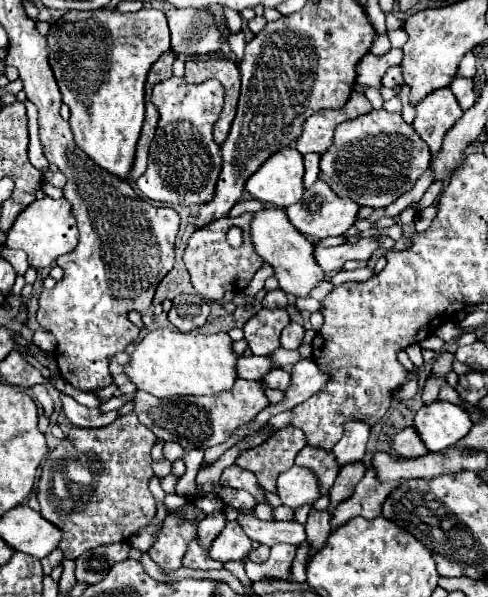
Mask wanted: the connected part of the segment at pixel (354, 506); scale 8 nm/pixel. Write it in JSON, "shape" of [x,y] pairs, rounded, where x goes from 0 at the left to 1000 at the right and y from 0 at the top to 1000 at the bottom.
{"shape":[[[754,786],[742,806],[725,816],[725,826],[709,839],[689,846],[684,863],[676,869],[676,883],[689,886],[725,866],[746,866],[746,869],[775,866],[787,836],[816,812],[820,806],[791,806],[791,809],[775,806],[766,786]]]}

